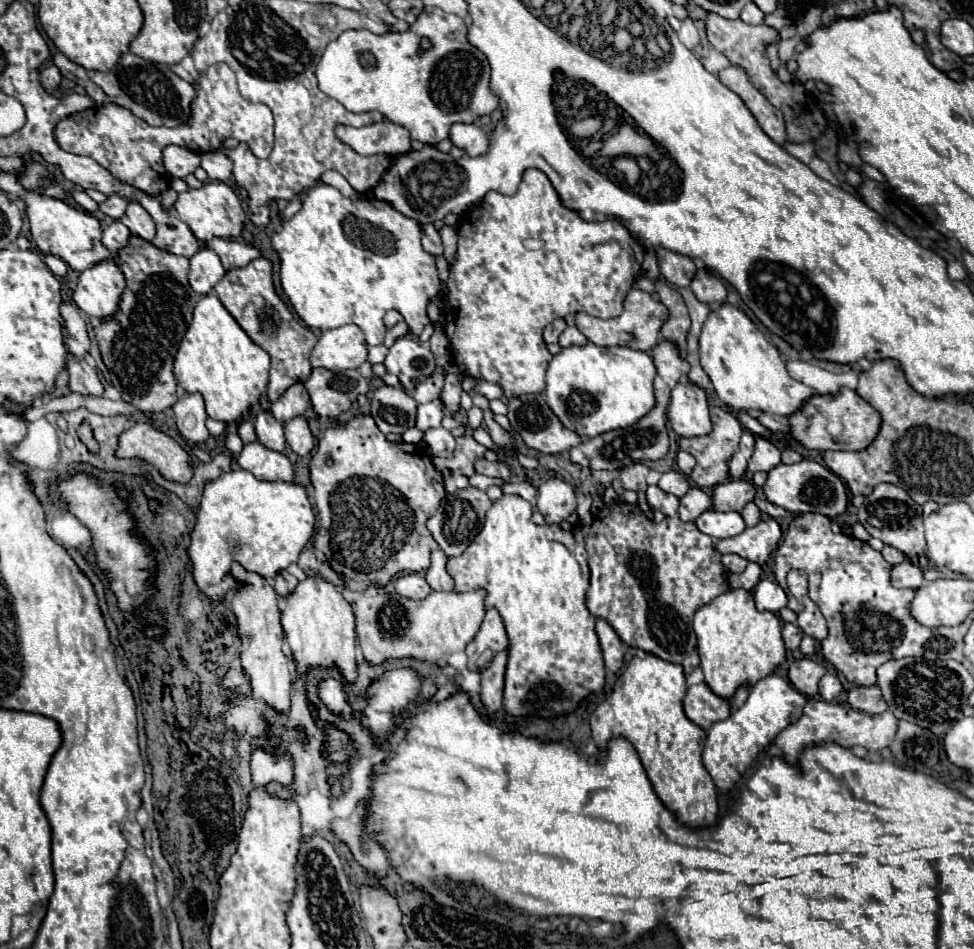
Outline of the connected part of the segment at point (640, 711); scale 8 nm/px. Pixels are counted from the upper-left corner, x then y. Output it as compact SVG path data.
M653 654L645 656L635 656L625 672L619 676L615 682L611 698L607 698L603 704L595 708L591 714L591 738L597 746L597 756L599 760L605 760L607 754L607 744L613 738L627 738L633 748L637 750L647 776L651 778L651 784L661 798L661 802L675 814L679 822L683 822L689 828L709 828L715 826L717 822L717 792L715 784L709 776L709 772L701 764L701 752L705 744L705 730L693 724L685 712L683 712L683 696L685 696L685 674L679 664L669 664Z

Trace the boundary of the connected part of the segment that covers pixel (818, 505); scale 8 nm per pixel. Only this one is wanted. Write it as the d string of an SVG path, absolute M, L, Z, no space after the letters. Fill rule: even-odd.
M801 460L797 464L775 466L767 476L763 494L765 494L767 502L781 506L793 514L817 512L817 514L829 516L833 520L839 514L843 514L847 508L847 490L843 486L841 478L835 476L833 472L829 472L829 468L823 468L821 464L817 464L813 460Z

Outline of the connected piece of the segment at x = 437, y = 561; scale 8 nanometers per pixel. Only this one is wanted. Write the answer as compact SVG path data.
M435 550L431 556L431 566L425 572L425 580L435 592L451 592L453 590L453 580L445 570L445 560L447 556L441 550Z

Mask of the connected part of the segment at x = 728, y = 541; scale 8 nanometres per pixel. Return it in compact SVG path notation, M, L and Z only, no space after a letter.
M765 516L759 524L745 528L739 536L719 540L715 550L719 554L739 554L745 560L765 564L769 554L777 548L781 534L781 526L771 516Z

